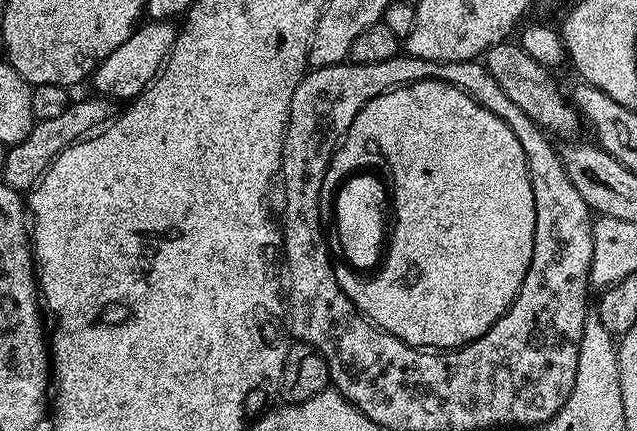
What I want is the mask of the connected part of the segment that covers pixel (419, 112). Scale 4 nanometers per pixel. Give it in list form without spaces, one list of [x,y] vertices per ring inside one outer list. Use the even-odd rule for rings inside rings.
[[[421,80],[410,82],[408,86],[398,86],[395,90],[386,90],[378,94],[349,124],[346,134],[343,135],[335,155],[331,158],[329,168],[325,172],[325,180],[321,184],[319,193],[320,215],[327,216],[331,210],[330,194],[342,184],[343,178],[350,176],[354,170],[367,170],[370,166],[376,166],[384,170],[391,177],[389,185],[389,202],[393,207],[393,225],[389,230],[389,241],[385,246],[385,253],[381,259],[381,265],[374,272],[364,276],[360,271],[352,270],[346,264],[336,265],[335,275],[337,284],[349,296],[349,300],[357,307],[368,320],[380,330],[397,336],[410,346],[426,348],[432,352],[450,352],[456,348],[468,346],[473,340],[480,338],[513,304],[521,284],[525,280],[525,272],[529,272],[529,264],[533,260],[533,240],[535,239],[535,197],[533,196],[533,184],[529,176],[529,168],[525,160],[525,152],[518,142],[517,136],[513,136],[513,128],[505,124],[493,112],[489,112],[477,100],[473,100],[461,88],[457,88],[448,82],[441,80]]]

